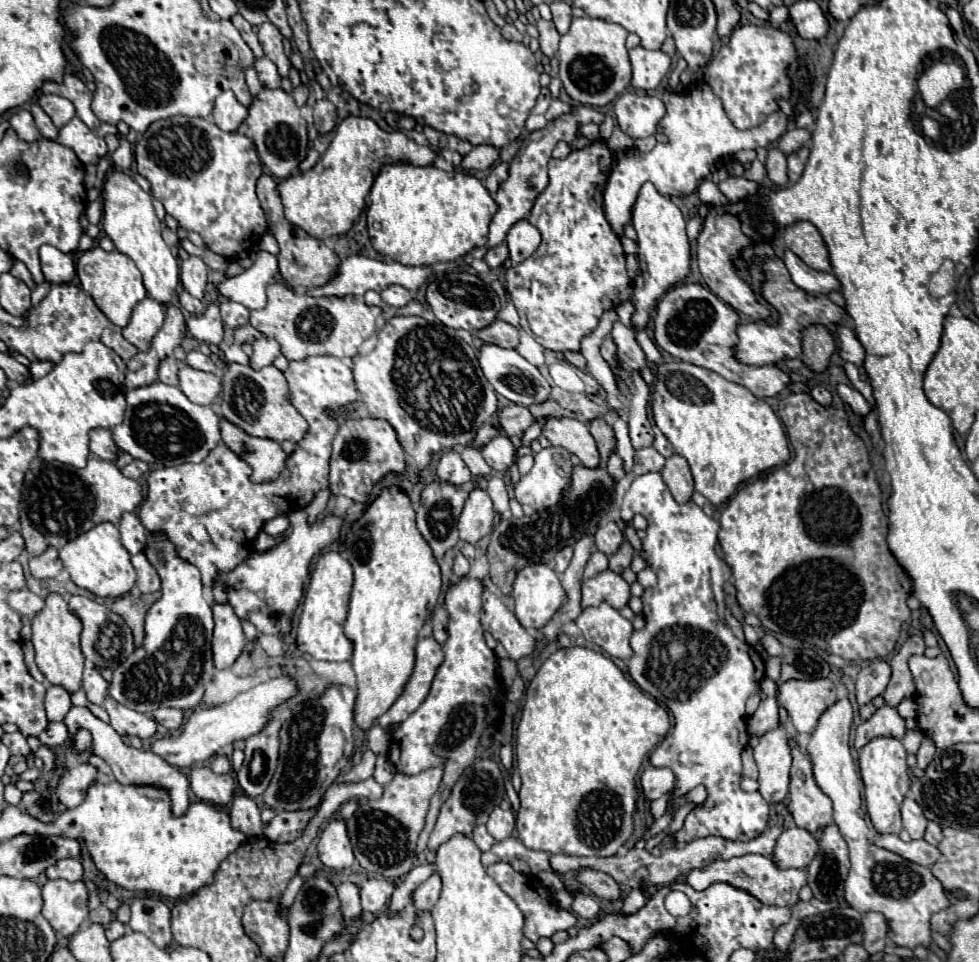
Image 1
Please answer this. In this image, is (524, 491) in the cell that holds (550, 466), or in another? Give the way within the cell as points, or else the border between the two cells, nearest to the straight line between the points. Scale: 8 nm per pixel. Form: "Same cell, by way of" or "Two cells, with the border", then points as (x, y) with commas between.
Same cell, by way of (545, 483)

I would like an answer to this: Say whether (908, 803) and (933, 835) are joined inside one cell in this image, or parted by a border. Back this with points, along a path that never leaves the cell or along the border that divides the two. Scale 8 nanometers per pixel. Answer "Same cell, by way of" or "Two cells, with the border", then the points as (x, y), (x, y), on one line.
Two cells, with the border (924, 839), (924, 835), (928, 826), (928, 821)

